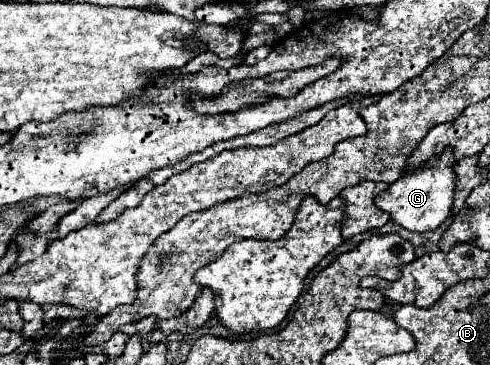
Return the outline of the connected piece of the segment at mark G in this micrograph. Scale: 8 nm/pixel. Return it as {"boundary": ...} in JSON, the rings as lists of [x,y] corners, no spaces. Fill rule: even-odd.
{"boundary":[[[442,153],[440,159],[434,159],[430,163],[426,163],[420,171],[408,173],[404,177],[400,177],[400,181],[394,181],[386,191],[382,191],[376,199],[374,205],[388,213],[390,219],[408,229],[408,231],[416,231],[416,233],[426,233],[436,229],[438,225],[442,225],[452,209],[452,189],[454,189],[454,155],[452,153]]]}

